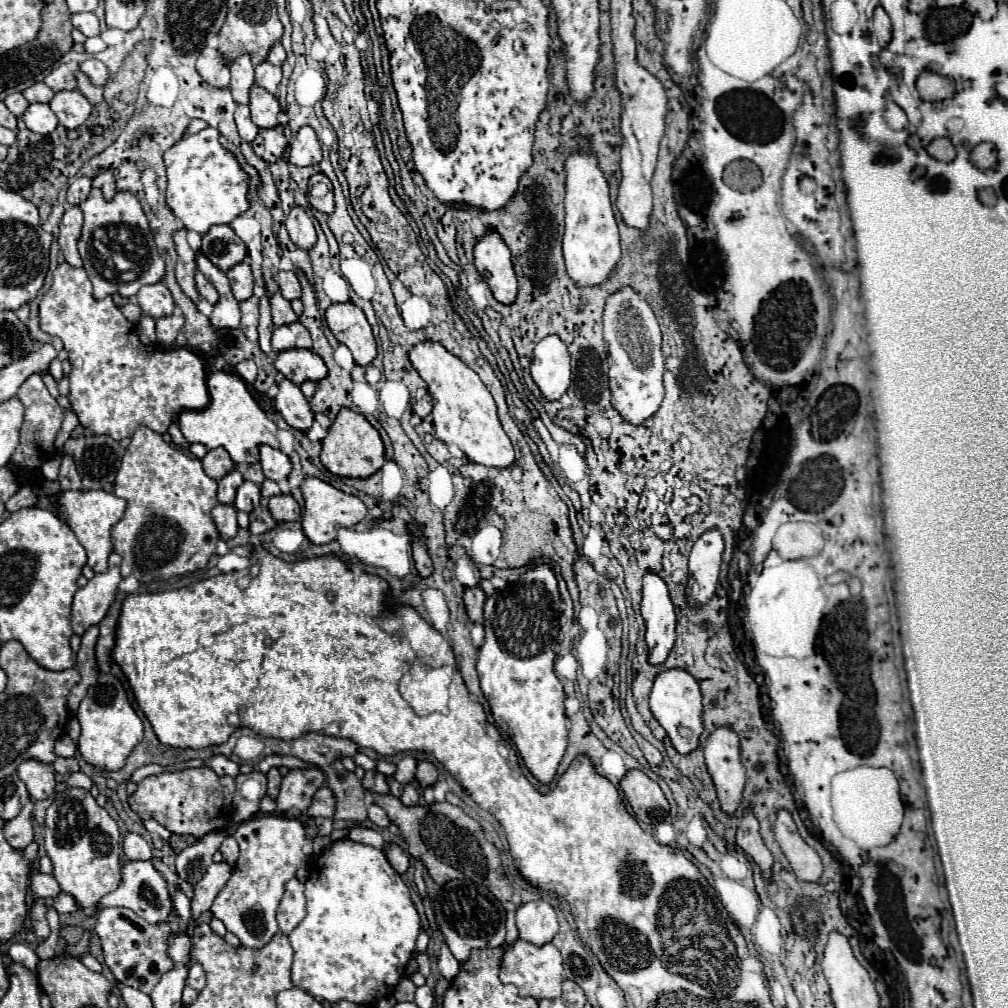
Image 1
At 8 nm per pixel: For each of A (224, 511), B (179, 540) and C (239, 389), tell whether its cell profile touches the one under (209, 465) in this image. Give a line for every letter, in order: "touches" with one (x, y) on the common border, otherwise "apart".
A: apart
B: touches (206, 472)
C: touches (227, 452)

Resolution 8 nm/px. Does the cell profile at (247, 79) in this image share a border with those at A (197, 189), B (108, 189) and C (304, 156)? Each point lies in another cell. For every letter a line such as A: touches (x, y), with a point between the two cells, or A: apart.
A: apart
B: apart
C: apart

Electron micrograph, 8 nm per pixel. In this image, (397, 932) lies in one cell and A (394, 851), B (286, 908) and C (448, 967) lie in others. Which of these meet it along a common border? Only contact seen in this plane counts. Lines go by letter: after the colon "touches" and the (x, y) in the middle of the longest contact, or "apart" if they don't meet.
A: touches (391, 864)
B: touches (304, 911)
C: apart

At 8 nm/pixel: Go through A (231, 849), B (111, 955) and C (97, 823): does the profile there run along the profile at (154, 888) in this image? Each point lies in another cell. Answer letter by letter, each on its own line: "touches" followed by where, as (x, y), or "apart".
A: apart
B: touches (138, 914)
C: touches (113, 891)

